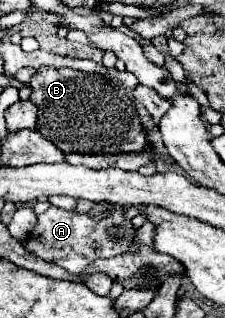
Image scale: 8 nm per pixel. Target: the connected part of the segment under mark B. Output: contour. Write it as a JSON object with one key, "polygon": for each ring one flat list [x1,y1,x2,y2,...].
{"polygon":[[40,67,30,79,30,89,30,101,38,107,36,131,64,153,120,153,140,151,148,145,134,103,116,81,68,67]]}

